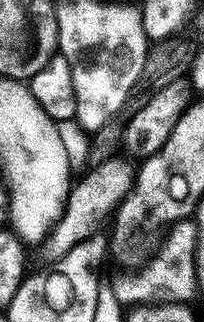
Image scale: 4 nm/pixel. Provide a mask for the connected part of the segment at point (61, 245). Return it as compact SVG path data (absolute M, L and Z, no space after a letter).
M111 158L102 162L100 166L87 169L84 174L85 176L77 184L75 181L69 187L68 199L64 201L64 208L59 214L59 219L48 228L46 235L38 244L38 250L44 262L60 260L67 252L74 250L78 242L87 240L97 231L96 226L100 218L107 214L108 207L110 212L113 205L123 200L132 188L134 168L118 158Z

